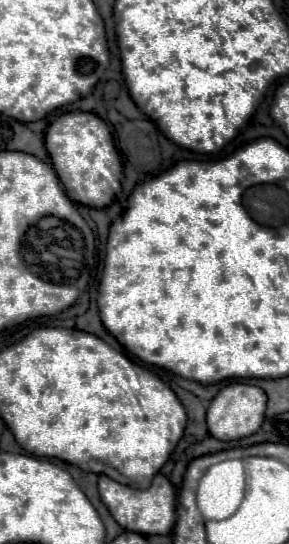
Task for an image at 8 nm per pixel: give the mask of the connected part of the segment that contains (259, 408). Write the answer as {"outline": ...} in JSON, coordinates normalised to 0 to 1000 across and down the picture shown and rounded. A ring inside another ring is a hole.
{"outline":[[[789,706],[754,721],[754,728],[727,739],[727,750],[713,757],[713,779],[720,790],[740,805],[796,813],[796,809],[830,809],[851,801],[872,801],[893,794],[893,787],[913,776],[913,754],[920,754],[920,724],[893,710],[865,706]]]}

